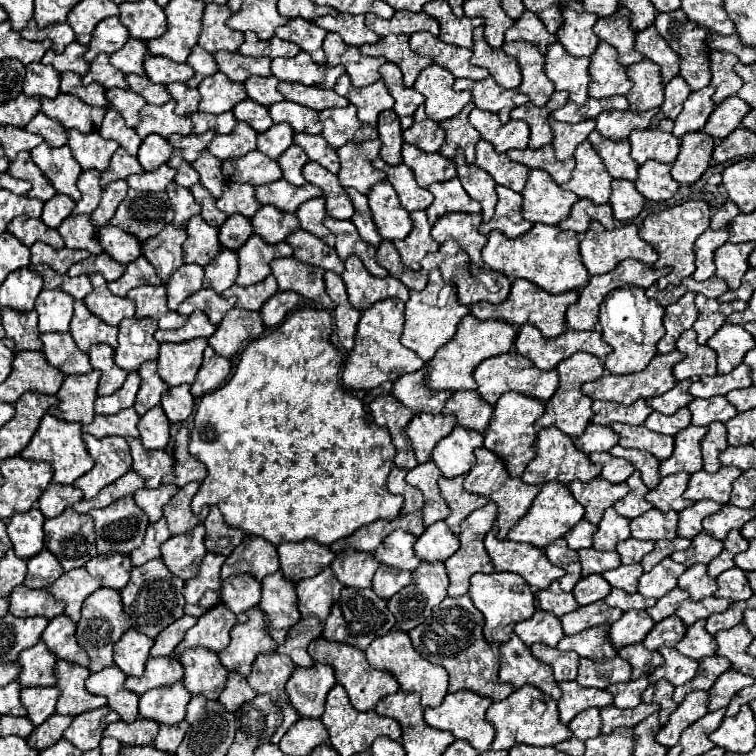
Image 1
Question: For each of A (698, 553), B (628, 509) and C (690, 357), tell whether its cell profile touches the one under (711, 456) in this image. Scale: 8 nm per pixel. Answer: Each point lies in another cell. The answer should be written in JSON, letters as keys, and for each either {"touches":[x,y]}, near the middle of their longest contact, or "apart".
{"A":"apart","B":"apart","C":"apart"}

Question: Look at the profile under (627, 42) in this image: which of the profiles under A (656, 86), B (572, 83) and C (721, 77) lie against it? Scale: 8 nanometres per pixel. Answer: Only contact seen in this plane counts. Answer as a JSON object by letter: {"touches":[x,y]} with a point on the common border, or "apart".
{"A":{"touches":[635,63]},"B":"apart","C":"apart"}

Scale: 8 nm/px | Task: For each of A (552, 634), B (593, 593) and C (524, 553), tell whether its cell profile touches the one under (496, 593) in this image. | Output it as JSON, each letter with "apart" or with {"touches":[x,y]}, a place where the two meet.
{"A":{"touches":[523,620]},"B":"apart","C":{"touches":[515,573]}}

